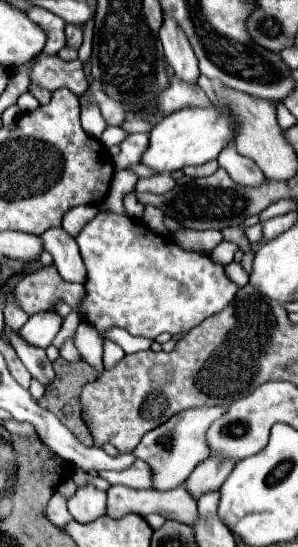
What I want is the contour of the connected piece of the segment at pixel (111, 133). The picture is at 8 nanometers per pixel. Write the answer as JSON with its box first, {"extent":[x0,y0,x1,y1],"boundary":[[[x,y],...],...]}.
{"extent":[101,127,127,147],"boundary":[[[107,127],[105,133],[101,135],[101,143],[105,147],[113,147],[113,145],[119,145],[121,143],[121,137],[125,137],[127,133],[121,129],[121,127]]]}

